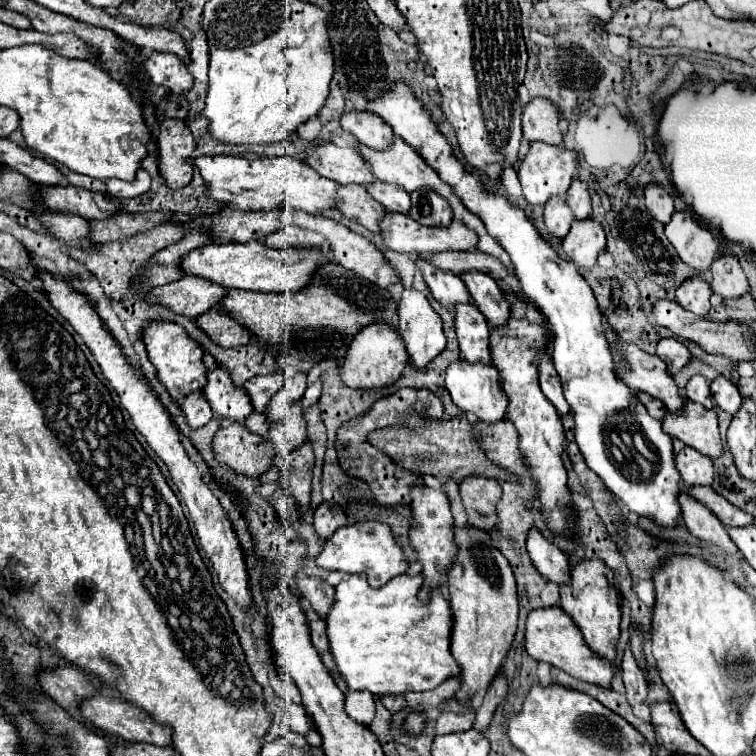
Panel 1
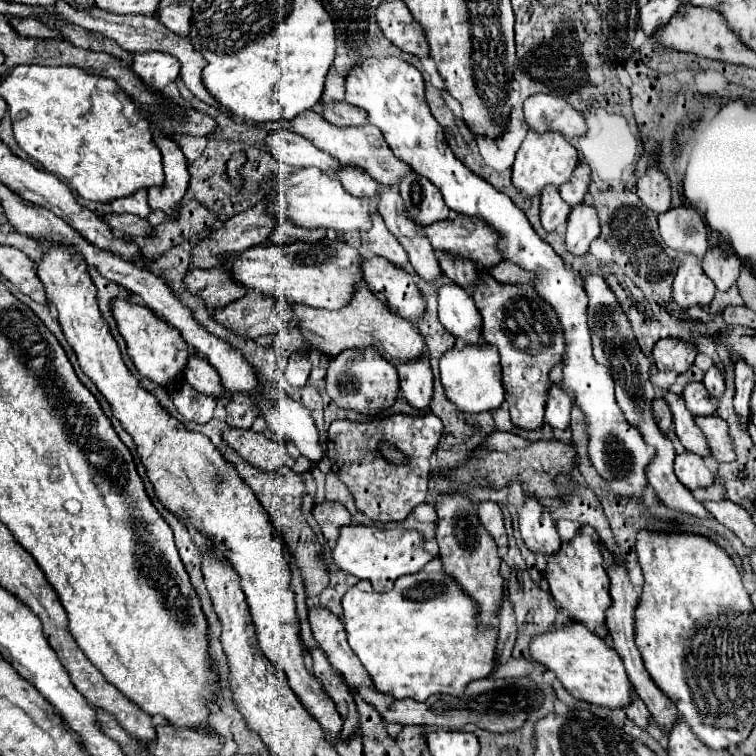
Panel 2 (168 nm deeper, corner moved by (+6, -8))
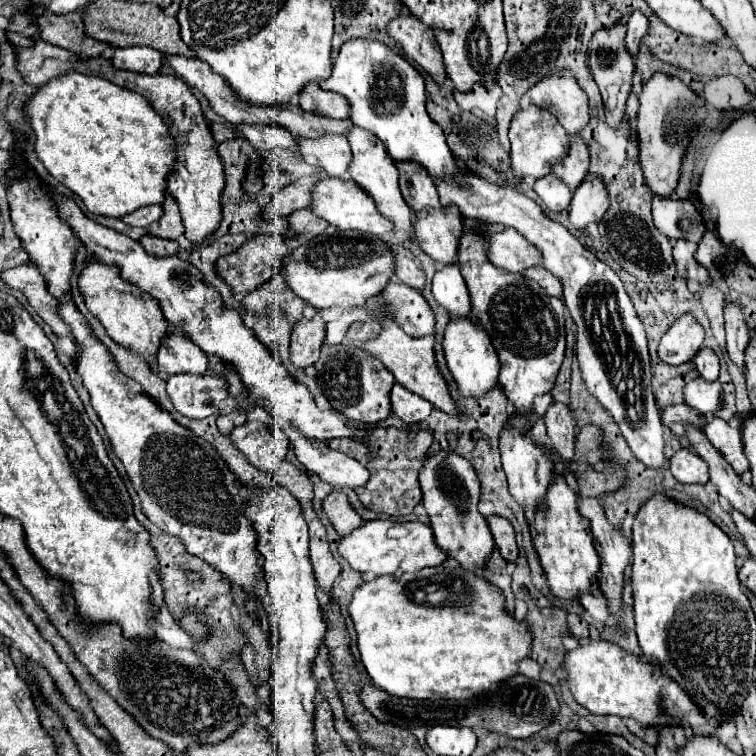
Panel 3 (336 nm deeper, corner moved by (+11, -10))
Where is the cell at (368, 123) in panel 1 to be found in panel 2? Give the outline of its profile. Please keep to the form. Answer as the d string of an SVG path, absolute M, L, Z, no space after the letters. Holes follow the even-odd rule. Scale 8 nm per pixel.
M336 102L324 106L324 120L328 120L334 126L356 126L362 128L368 124L366 112L362 108L356 108L346 102Z

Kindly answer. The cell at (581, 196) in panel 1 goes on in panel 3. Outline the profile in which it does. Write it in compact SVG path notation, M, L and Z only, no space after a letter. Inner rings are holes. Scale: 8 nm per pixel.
M575 134L571 136L569 142L569 154L565 156L565 160L561 160L561 164L557 164L557 168L553 168L553 174L561 178L571 190L575 190L585 180L587 170L589 170L589 148L585 140L579 134Z

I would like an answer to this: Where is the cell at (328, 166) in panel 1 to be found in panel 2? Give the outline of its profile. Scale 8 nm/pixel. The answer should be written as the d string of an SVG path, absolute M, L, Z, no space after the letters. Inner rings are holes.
M276 130L266 138L266 144L270 146L270 152L274 158L278 158L282 164L308 168L314 166L322 170L324 174L336 174L340 168L338 160L330 154L318 150L312 142L306 142L300 134L292 134L290 130Z

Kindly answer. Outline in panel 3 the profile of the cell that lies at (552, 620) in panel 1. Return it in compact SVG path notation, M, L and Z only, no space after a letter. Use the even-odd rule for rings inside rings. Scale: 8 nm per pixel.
M605 640L581 644L577 650L567 652L563 668L567 670L569 688L575 700L593 714L633 718L643 726L653 728L669 726L673 720L677 720L687 722L693 728L693 734L701 732L705 736L713 736L719 726L719 720L701 714L697 704L689 700L689 694L675 684L675 680L669 680L669 676L665 676L657 664L649 664L647 660L641 660L641 656L627 652L617 644Z

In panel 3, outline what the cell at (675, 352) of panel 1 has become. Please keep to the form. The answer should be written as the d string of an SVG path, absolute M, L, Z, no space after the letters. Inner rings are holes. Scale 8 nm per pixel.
M683 314L661 338L659 358L671 366L689 362L703 346L703 336L703 326L691 314Z

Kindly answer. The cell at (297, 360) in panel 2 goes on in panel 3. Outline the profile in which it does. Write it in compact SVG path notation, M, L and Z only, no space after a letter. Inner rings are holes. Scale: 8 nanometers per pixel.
M317 314L311 320L299 320L291 336L291 362L297 368L307 368L319 360L319 348L325 340L325 322Z

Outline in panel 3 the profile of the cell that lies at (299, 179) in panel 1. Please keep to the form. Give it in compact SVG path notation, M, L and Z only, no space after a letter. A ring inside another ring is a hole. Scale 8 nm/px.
M323 178L313 190L311 210L319 218L337 226L339 230L361 230L361 232L371 232L371 234L377 234L377 236L383 236L383 234L393 230L393 222L389 218L381 216L381 212L377 210L375 200L365 190L357 188L357 184L353 180Z

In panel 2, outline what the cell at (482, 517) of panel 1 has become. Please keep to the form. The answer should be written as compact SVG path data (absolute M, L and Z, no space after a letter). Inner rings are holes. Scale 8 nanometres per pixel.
M480 502L478 506L478 520L488 530L488 534L496 540L498 546L506 546L508 536L502 522L502 510L496 502Z

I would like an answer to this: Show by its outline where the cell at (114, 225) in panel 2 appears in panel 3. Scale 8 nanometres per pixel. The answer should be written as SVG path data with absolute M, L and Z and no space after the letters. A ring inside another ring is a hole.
M149 234L141 238L141 246L151 256L171 256L171 254L177 254L177 250L179 250L177 242L173 242L173 240L161 240L161 238L155 238L155 236L149 236Z

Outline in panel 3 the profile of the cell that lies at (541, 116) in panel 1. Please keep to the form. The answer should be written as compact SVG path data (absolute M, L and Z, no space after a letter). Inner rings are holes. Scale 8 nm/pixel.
M569 70L551 72L525 94L527 104L549 108L567 134L581 132L589 122L589 98Z

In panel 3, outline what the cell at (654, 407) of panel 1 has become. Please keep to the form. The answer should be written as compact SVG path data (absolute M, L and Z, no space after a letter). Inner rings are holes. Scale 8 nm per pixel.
M687 404L665 408L663 414L661 414L661 420L677 436L685 436L685 424L695 424L695 428L703 428L705 426L701 422L701 414L693 412L693 408L689 408Z

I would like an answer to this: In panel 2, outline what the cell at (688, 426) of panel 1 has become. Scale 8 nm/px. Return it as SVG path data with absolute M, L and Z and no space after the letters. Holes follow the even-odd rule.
M704 416L704 418L696 418L696 424L700 426L700 430L706 436L710 456L716 462L732 462L736 454L732 450L730 440L728 440L726 422L722 418L718 418L718 416Z

